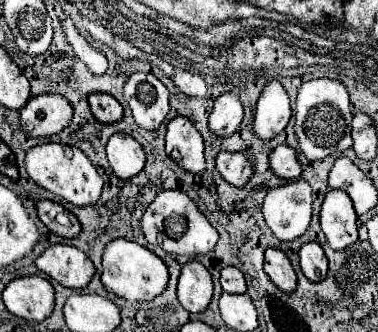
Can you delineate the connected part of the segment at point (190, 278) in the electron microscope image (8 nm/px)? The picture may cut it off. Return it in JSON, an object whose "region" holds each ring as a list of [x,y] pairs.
{"region":[[[188,261],[178,279],[178,301],[190,313],[202,313],[212,299],[212,275],[200,261]]]}

